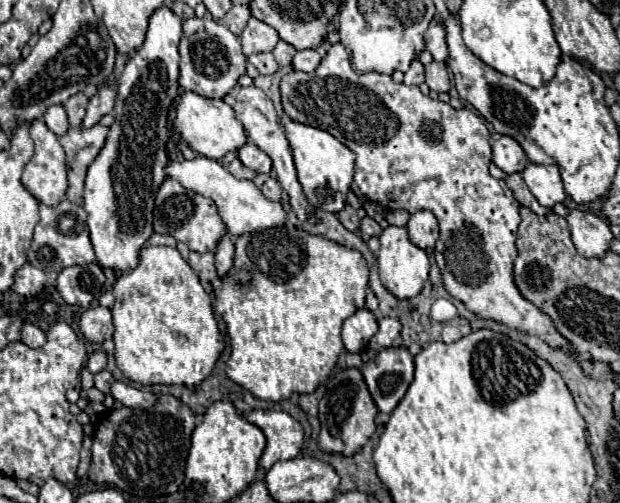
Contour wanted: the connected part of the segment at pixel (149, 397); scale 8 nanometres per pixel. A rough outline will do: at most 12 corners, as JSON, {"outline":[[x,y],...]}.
{"outline":[[113,382],[109,394],[127,408],[153,406],[155,394]]}

